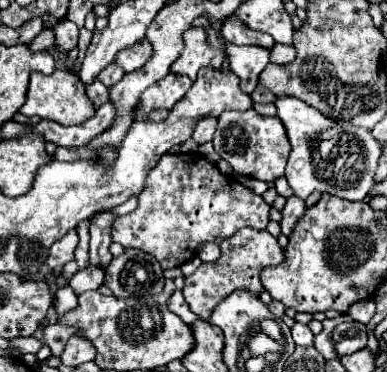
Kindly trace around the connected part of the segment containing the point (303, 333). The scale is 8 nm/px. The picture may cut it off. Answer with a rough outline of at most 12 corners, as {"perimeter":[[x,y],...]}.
{"perimeter":[[294,323],[292,339],[300,347],[314,343],[308,325]]}

